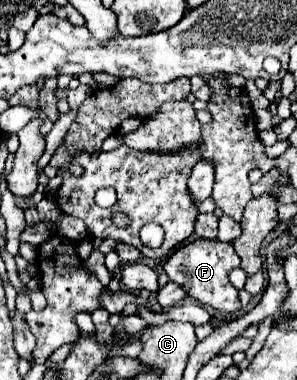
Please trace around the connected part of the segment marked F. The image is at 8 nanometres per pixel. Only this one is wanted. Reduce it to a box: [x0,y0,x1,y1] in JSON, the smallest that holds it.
[165,240,241,314]

